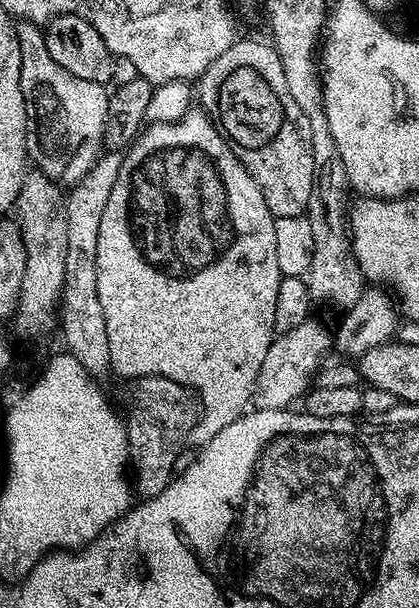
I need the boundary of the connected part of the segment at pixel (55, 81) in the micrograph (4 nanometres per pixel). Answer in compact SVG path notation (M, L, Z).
M22 27L16 30L21 58L19 85L26 105L28 157L49 178L64 185L75 185L86 178L105 142L104 122L109 92L105 84L74 77L58 65L46 48L43 30L35 31L34 39L28 39Z

